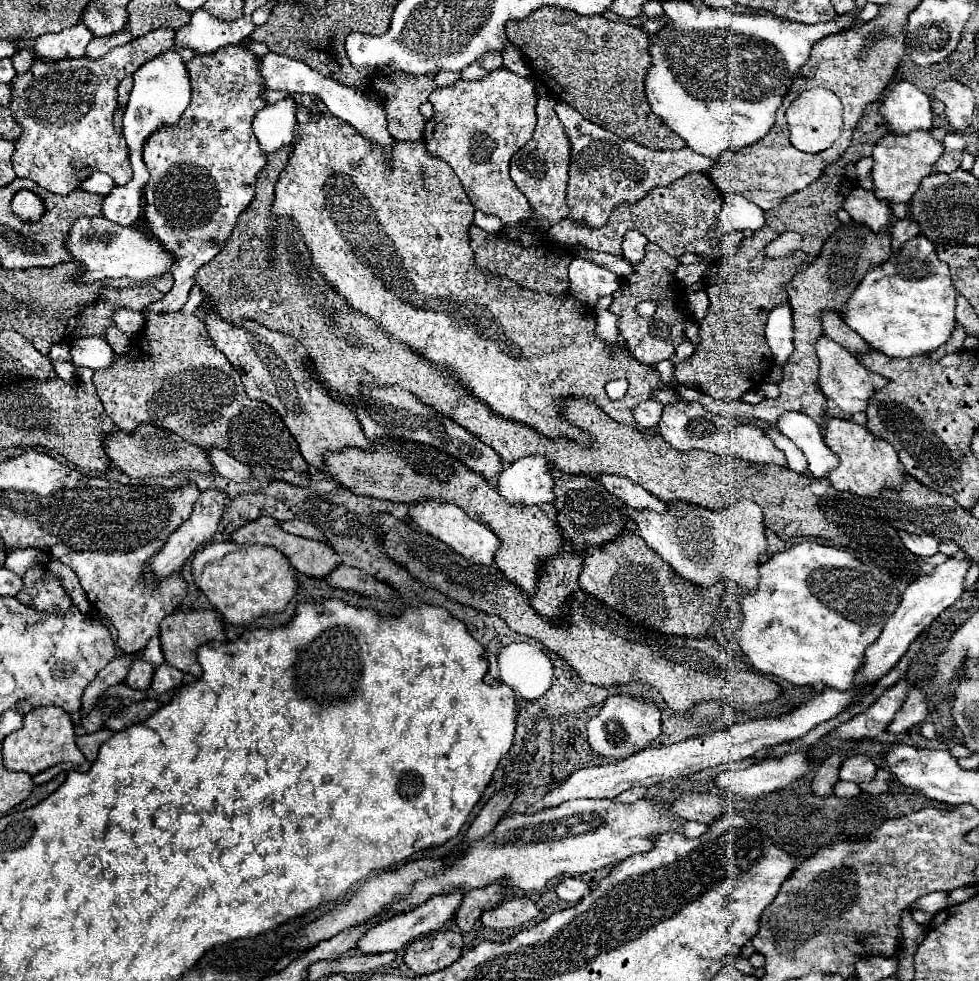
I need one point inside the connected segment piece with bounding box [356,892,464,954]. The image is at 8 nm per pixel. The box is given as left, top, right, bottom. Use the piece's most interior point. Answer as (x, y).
(394, 934)

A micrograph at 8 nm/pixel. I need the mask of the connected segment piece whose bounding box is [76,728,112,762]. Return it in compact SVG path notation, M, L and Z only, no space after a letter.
M102 728L102 730L98 730L98 732L78 736L78 738L76 738L76 744L78 744L80 752L86 756L86 760L94 762L94 760L96 760L96 754L98 754L98 748L100 748L102 742L106 742L106 738L110 738L110 736L112 736L112 732Z

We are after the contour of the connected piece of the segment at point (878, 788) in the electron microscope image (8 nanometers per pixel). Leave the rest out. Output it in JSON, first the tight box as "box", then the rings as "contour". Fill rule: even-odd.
{"box":[860,770,892,794],"contour":[[[878,770],[872,782],[860,784],[860,790],[866,794],[882,794],[882,792],[886,792],[886,788],[890,788],[890,784],[892,784],[890,774],[886,770]]]}

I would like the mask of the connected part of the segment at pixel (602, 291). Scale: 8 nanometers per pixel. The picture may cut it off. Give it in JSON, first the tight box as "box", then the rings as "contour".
{"box":[570,256,620,306],"contour":[[[576,256],[570,264],[570,294],[586,306],[594,306],[594,302],[600,296],[614,294],[620,288],[620,278],[606,270],[604,266],[598,266],[590,262],[588,258]]]}

